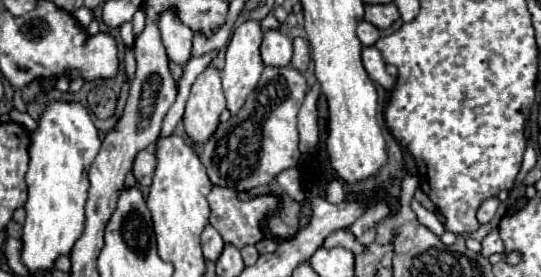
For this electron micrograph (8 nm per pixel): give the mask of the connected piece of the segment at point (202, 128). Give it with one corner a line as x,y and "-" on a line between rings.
207,66
191,86
191,94
185,106
183,124
187,136
203,144
207,142
219,126
219,116
225,110
225,96
221,90
219,70

